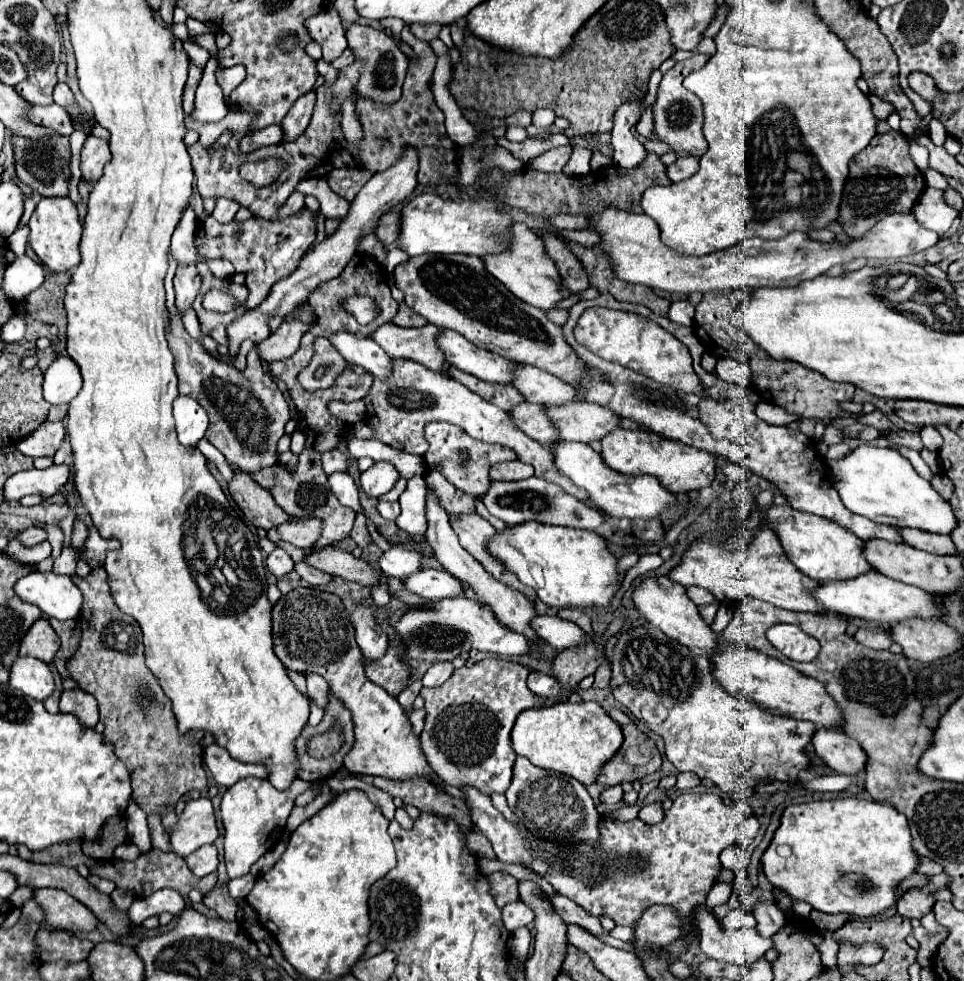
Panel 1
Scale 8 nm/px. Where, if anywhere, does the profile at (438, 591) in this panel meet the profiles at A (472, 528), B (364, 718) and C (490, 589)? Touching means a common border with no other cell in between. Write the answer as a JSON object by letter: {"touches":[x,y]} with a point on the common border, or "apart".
{"A":"apart","B":"apart","C":{"touches":[455,576]}}

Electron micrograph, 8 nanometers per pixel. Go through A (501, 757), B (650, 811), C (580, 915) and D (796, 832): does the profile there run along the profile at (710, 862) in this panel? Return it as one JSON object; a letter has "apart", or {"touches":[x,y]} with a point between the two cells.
{"A":{"touches":[476,789]},"B":{"touches":[651,823]},"C":{"touches":[579,905]},"D":"apart"}

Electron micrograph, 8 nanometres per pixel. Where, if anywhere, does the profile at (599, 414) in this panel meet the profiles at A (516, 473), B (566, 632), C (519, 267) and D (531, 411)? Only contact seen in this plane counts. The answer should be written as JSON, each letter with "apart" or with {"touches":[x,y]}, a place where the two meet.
{"A":"apart","B":"apart","C":"apart","D":{"touches":[553,423]}}

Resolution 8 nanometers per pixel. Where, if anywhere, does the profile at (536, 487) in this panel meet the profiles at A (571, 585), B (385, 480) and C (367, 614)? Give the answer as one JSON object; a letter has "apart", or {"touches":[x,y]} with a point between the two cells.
{"A":{"touches":[553,525]},"B":"apart","C":"apart"}

